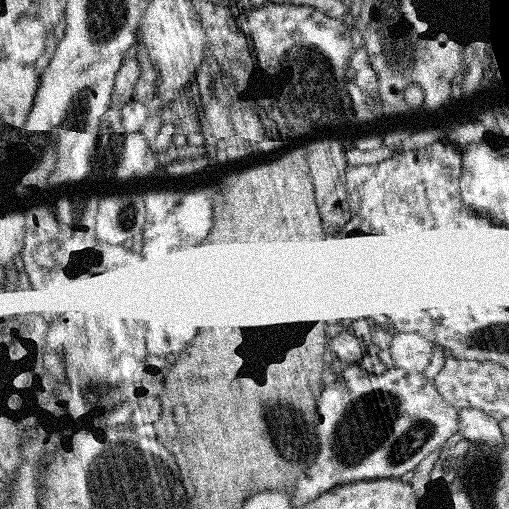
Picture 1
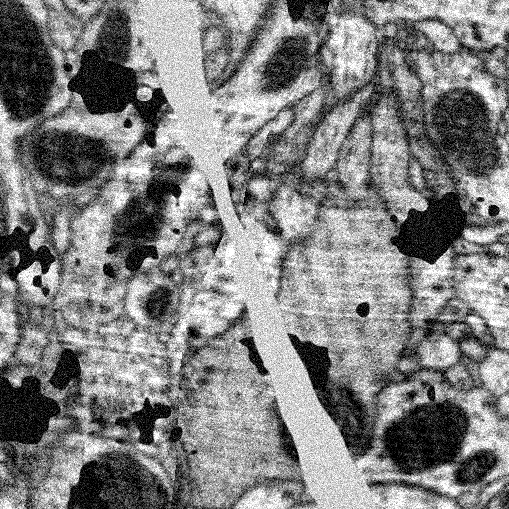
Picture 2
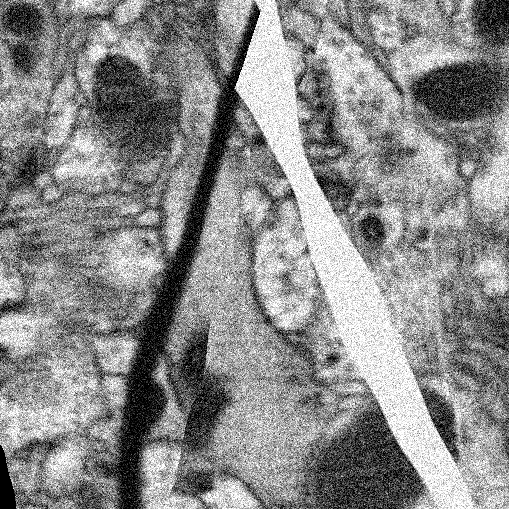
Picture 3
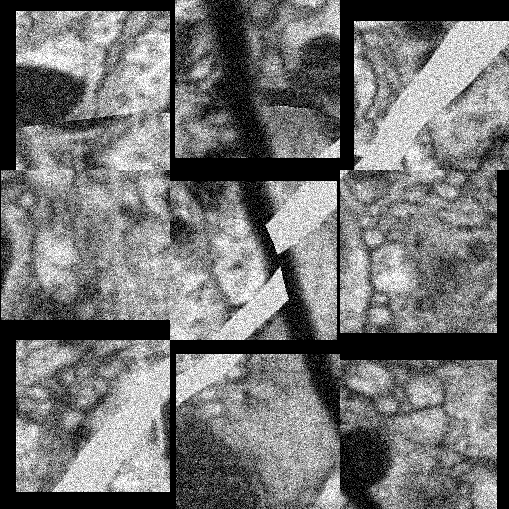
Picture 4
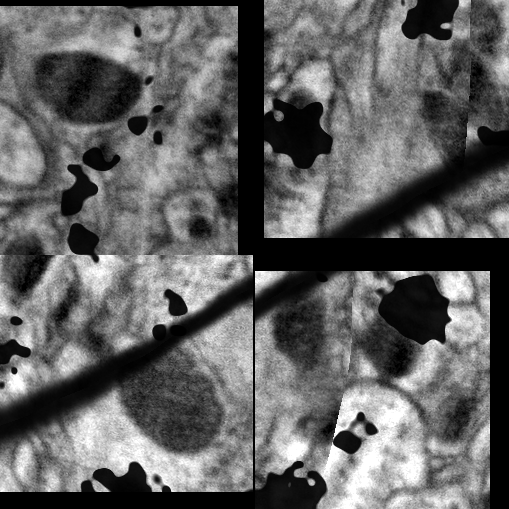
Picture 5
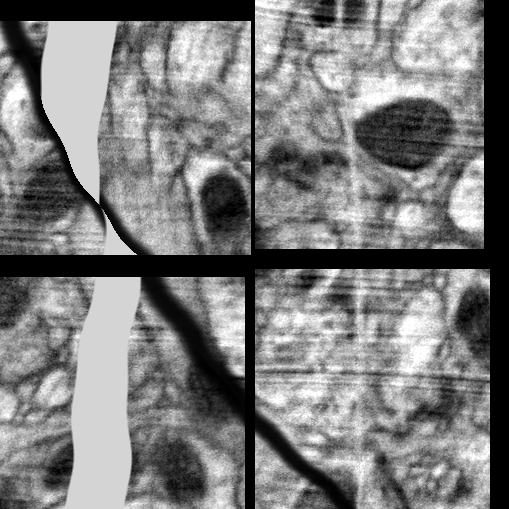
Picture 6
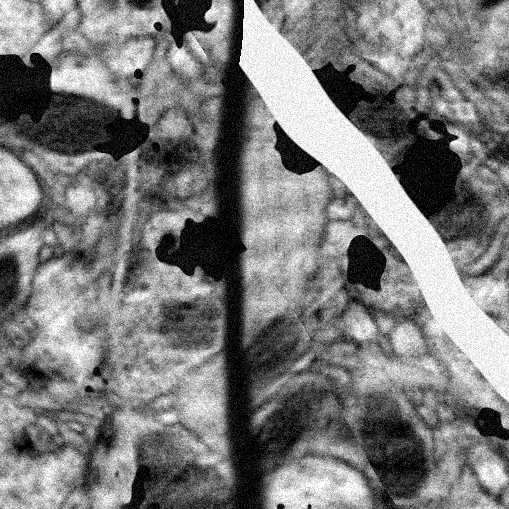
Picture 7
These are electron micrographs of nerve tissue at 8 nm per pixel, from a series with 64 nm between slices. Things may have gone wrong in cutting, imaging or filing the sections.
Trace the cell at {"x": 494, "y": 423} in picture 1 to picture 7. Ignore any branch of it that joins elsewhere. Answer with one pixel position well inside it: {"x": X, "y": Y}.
{"x": 489, "y": 464}

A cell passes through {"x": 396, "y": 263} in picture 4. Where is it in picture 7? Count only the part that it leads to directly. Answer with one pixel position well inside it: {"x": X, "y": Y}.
{"x": 346, "y": 237}

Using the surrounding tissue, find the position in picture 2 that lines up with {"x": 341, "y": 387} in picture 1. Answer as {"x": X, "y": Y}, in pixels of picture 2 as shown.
{"x": 415, "y": 388}

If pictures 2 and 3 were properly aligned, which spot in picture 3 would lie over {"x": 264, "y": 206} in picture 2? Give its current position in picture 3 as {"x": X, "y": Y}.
{"x": 276, "y": 201}

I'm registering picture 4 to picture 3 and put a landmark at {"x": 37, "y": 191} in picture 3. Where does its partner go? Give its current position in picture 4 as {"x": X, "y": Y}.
{"x": 462, "y": 187}

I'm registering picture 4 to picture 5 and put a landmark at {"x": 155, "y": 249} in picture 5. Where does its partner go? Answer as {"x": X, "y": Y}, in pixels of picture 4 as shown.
{"x": 131, "y": 223}

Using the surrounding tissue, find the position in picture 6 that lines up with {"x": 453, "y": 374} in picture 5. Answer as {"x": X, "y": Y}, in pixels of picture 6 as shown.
{"x": 0, "y": 490}

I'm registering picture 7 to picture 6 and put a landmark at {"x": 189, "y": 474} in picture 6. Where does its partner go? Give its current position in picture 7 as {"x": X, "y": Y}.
{"x": 266, "y": 444}

